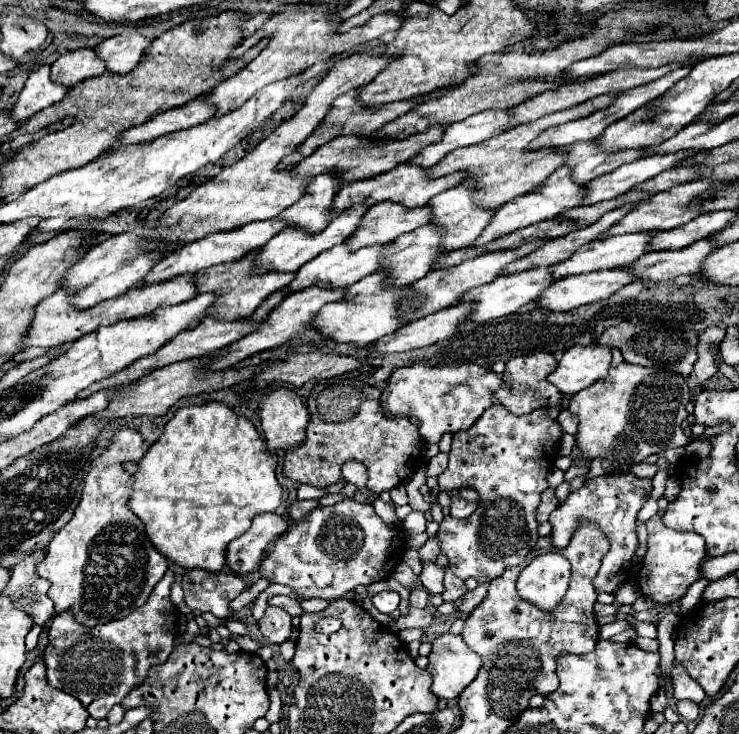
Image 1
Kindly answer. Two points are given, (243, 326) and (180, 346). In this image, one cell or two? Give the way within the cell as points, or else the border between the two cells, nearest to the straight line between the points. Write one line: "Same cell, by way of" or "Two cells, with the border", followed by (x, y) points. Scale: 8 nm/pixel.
Same cell, by way of (208, 332)

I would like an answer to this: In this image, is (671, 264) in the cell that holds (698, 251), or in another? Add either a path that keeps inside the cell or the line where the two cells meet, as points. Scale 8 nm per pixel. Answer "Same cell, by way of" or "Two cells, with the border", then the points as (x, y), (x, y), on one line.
Same cell, by way of (684, 257)

